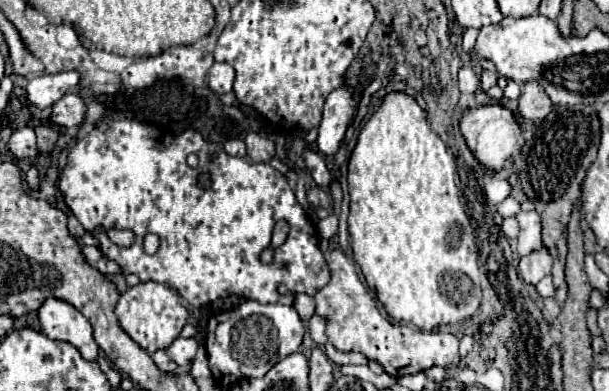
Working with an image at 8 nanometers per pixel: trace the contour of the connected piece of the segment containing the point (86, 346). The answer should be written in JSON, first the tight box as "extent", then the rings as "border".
{"extent":[39,299,99,361],"border":[[[51,299],[39,307],[39,323],[47,337],[67,341],[79,349],[87,361],[95,361],[99,347],[93,339],[91,323],[65,301]]]}

